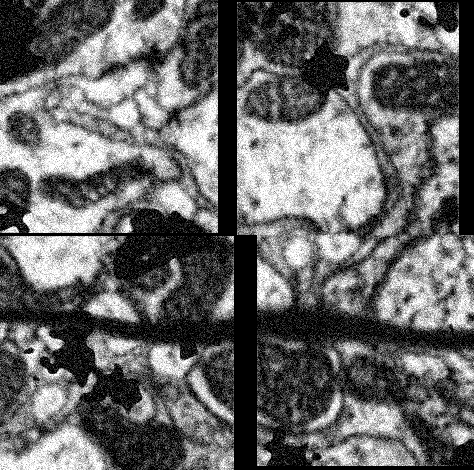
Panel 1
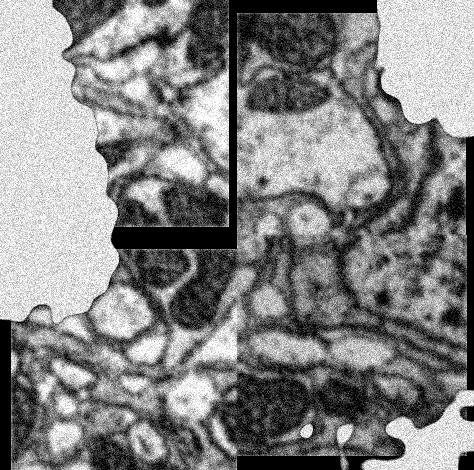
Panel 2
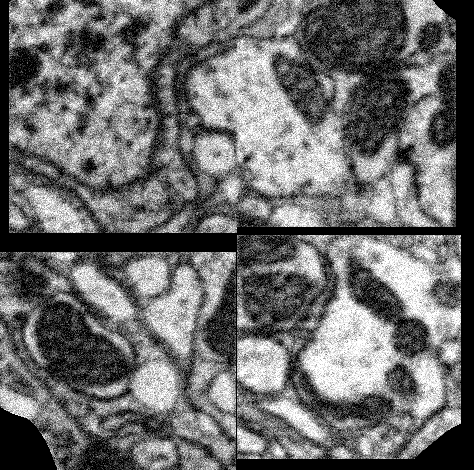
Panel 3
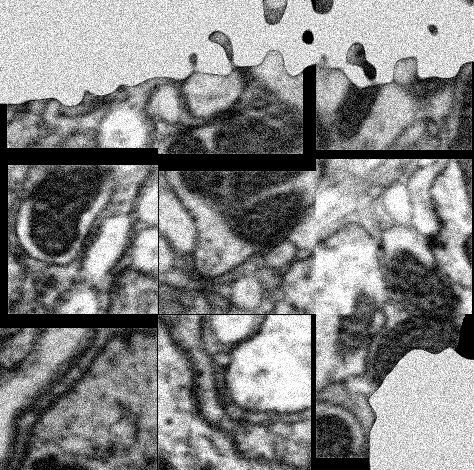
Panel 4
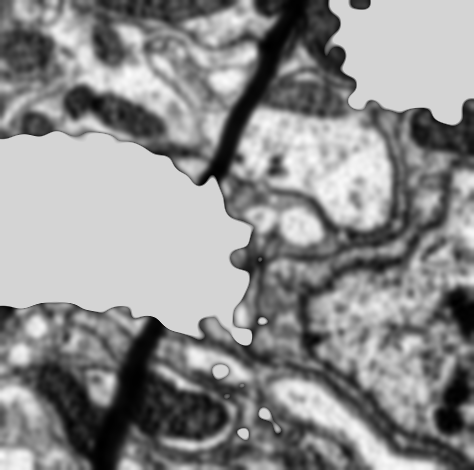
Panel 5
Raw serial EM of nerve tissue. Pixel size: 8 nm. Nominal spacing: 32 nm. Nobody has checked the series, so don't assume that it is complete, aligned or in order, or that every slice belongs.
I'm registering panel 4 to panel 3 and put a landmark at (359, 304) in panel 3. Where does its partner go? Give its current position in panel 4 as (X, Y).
(335, 106)

